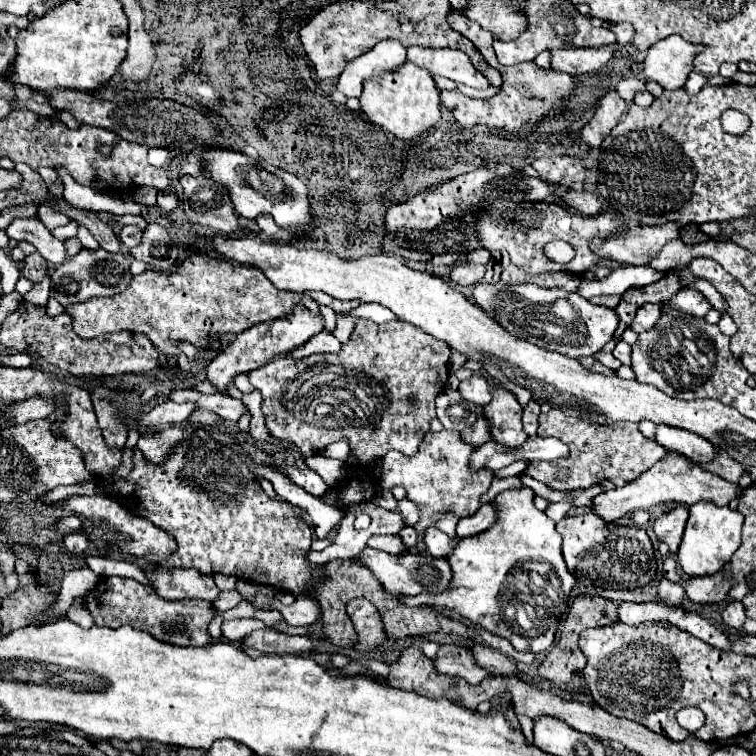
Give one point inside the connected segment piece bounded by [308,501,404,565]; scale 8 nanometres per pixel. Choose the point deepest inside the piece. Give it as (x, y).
(361, 521)

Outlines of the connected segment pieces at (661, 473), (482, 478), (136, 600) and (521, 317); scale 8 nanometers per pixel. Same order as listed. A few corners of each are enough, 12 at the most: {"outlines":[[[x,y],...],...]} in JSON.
{"outlines":[[[674,451],[592,499],[614,523],[658,503],[728,505],[740,487]],[[458,431],[426,433],[416,455],[382,457],[380,487],[418,505],[416,551],[448,509],[468,517],[490,487]],[[100,577],[84,595],[98,627],[204,647],[214,607],[164,601],[148,585]],[[478,283],[508,333],[574,359],[614,337],[614,309],[534,283]]]}

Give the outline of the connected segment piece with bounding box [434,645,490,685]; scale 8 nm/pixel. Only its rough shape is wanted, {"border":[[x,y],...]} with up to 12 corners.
{"border":[[440,645],[438,671],[468,683],[490,677],[468,647]]}

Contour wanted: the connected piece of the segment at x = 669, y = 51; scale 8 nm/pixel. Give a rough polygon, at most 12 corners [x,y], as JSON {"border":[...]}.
{"border":[[670,35],[648,49],[644,75],[680,89],[700,45]]}

